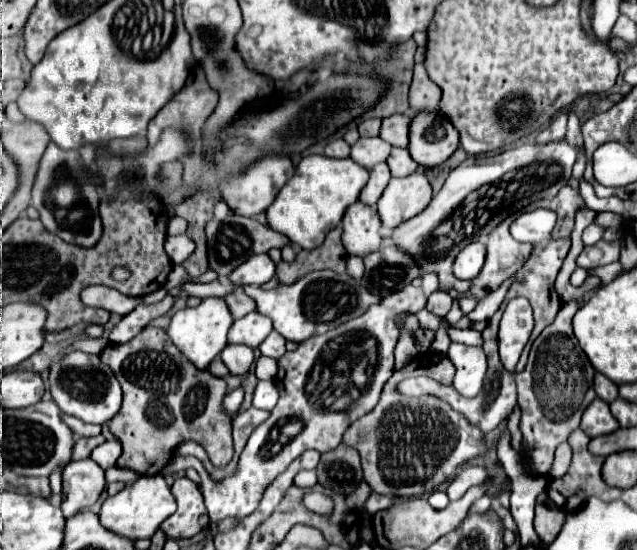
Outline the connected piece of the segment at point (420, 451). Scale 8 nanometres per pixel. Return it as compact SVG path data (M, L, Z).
M417 356L405 368L393 372L381 392L379 404L361 420L355 420L343 436L343 444L359 452L365 482L377 494L409 498L423 496L445 484L463 462L479 458L487 452L485 434L481 434L481 428L469 424L469 420L455 412L447 402L433 396L399 396L395 392L395 386L399 380L409 376L429 376L443 384L451 384L455 366L447 356L435 356L429 360L429 366L419 366Z

